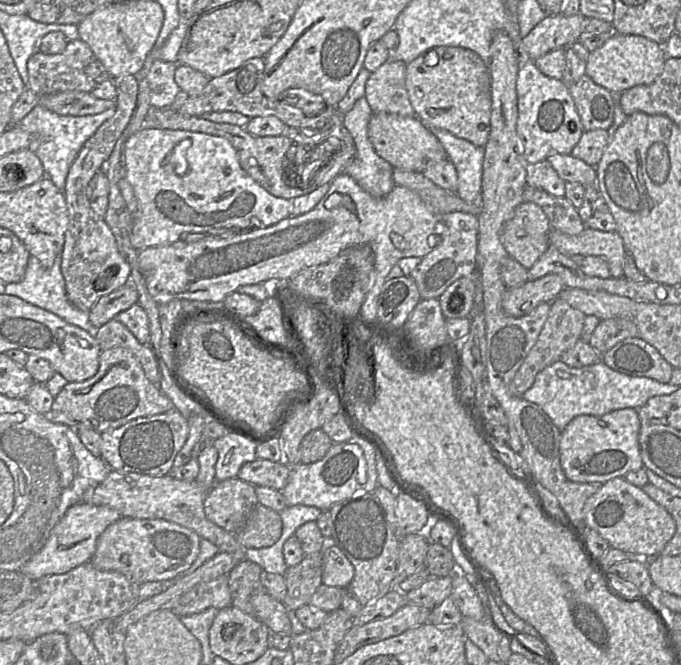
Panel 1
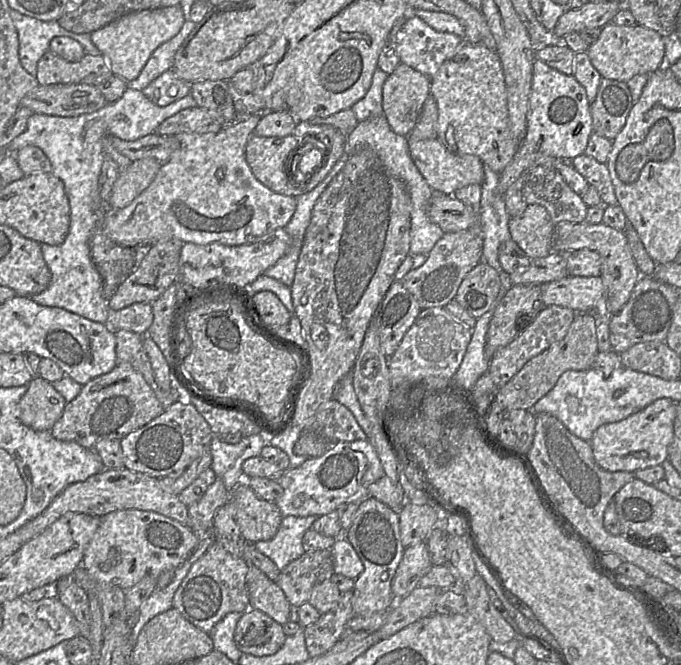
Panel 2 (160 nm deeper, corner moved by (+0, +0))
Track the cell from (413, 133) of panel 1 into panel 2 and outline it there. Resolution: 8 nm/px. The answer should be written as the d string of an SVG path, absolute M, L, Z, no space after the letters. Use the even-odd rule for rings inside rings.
M408 138L408 146L413 162L434 192L453 196L456 190L472 184L481 185L485 179L484 164L479 157L453 154L436 138Z

